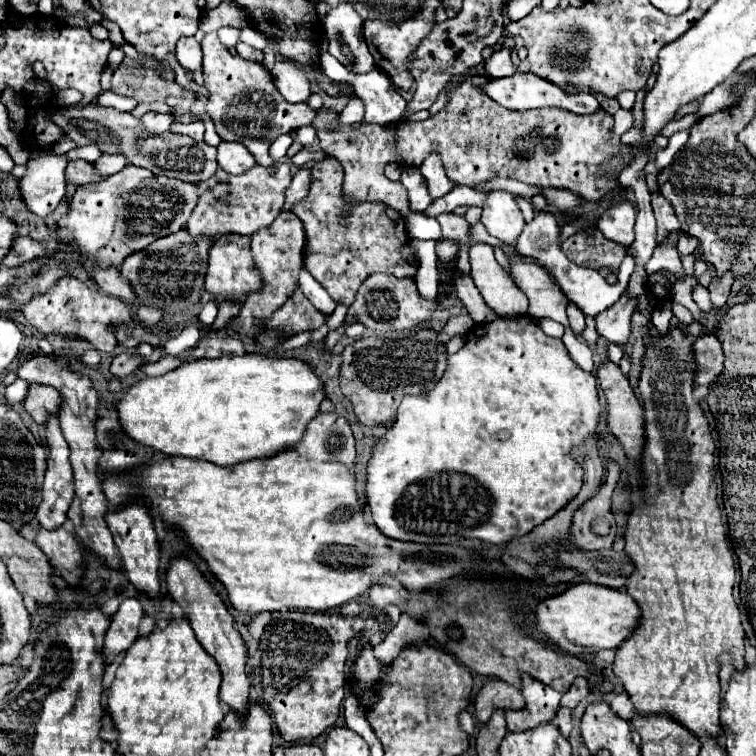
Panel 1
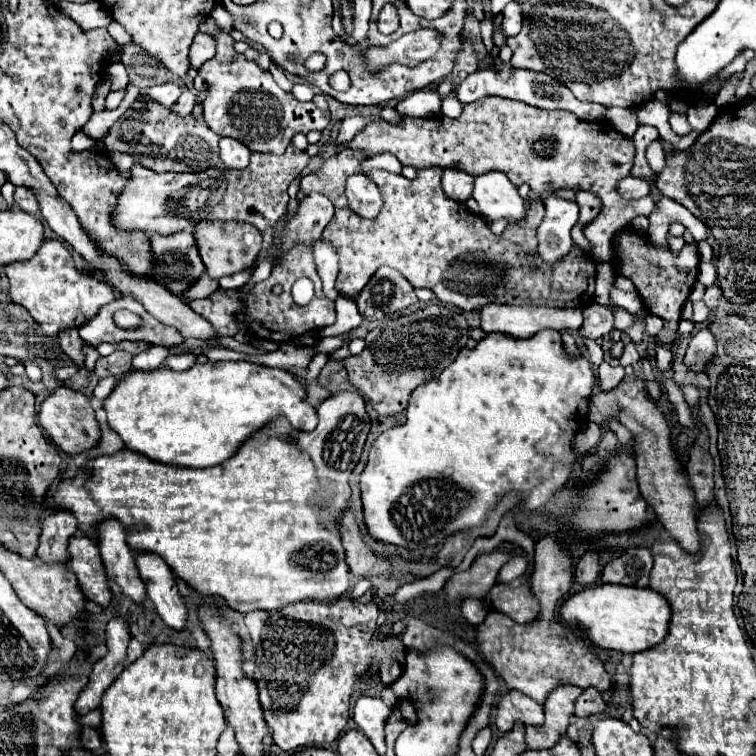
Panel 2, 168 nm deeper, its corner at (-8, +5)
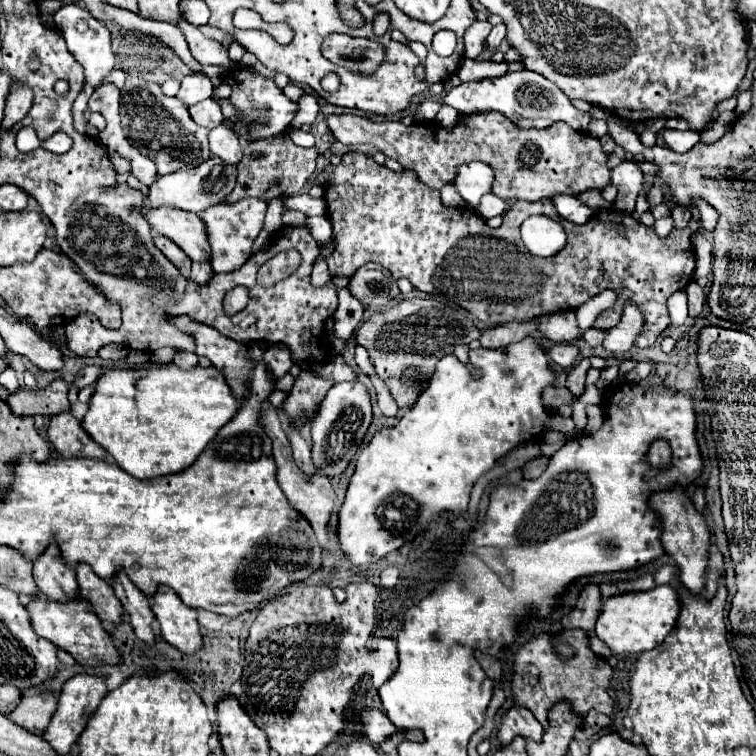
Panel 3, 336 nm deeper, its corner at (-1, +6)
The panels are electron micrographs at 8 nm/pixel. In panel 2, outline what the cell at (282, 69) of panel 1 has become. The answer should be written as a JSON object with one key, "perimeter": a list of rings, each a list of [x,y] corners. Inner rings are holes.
{"perimeter":[[[295,83],[295,85],[293,85],[293,95],[295,95],[295,99],[299,99],[299,101],[311,101],[315,93],[313,93],[311,85],[307,85],[307,83]]]}

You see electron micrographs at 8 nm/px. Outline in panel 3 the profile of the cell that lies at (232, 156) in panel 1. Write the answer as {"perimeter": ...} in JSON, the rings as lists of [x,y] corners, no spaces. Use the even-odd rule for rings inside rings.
{"perimeter":[[[220,124],[210,130],[210,152],[222,158],[226,164],[238,164],[242,158],[240,140],[226,124]]]}

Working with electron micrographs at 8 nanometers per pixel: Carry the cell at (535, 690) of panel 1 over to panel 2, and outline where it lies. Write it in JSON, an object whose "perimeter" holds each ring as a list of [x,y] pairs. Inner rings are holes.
{"perimeter":[[[565,685],[557,687],[549,693],[545,701],[545,725],[543,727],[527,727],[527,745],[531,749],[551,749],[563,735],[567,735],[569,717],[575,713],[575,701],[583,693],[583,689]]]}

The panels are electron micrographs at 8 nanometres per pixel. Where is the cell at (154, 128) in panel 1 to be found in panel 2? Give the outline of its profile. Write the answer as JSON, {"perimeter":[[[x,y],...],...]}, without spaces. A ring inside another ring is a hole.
{"perimeter":[[[183,91],[181,97],[179,97],[179,101],[173,105],[173,111],[177,111],[177,115],[187,115],[187,113],[193,111],[195,101],[197,101],[195,93],[191,93],[191,91]]]}

